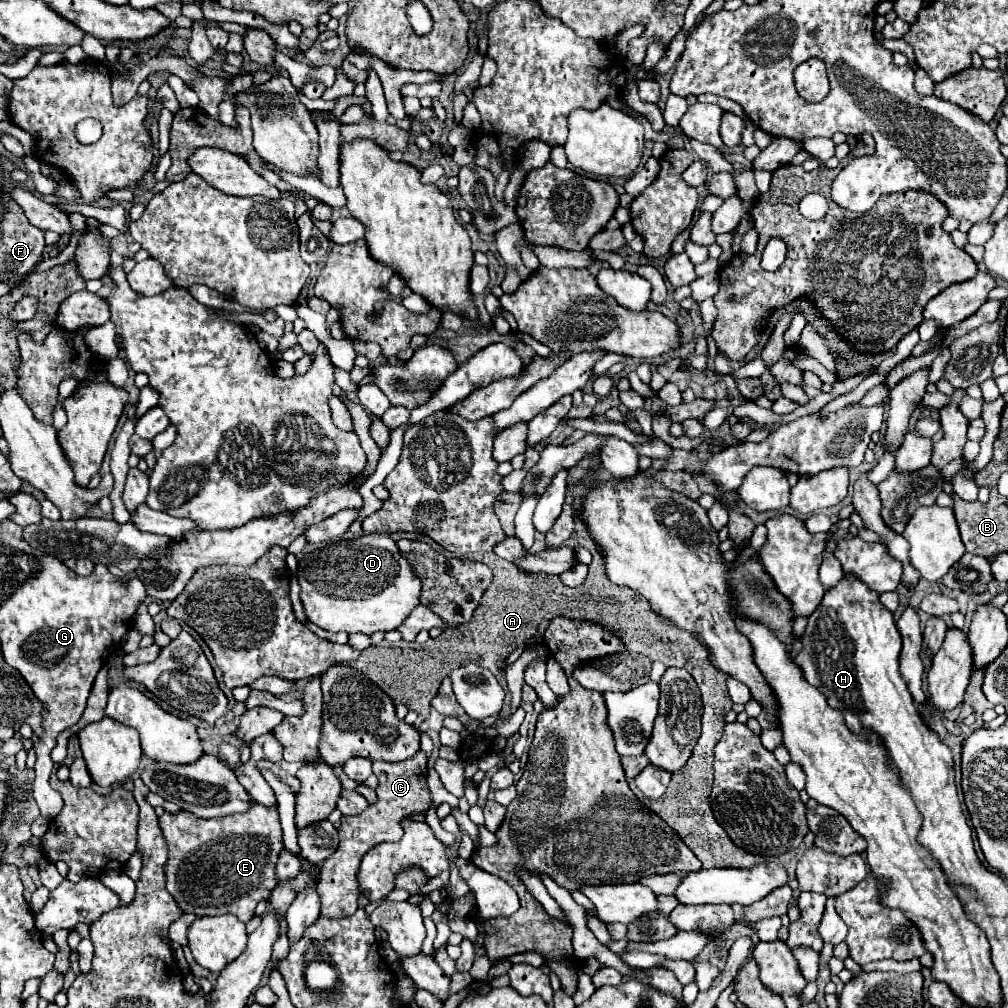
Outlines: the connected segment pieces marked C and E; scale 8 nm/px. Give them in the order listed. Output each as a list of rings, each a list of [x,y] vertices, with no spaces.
[[[417,751],[415,757],[399,761],[399,763],[387,763],[387,761],[373,761],[373,773],[379,779],[377,785],[377,801],[369,805],[363,813],[355,817],[341,817],[339,823],[339,849],[331,859],[327,859],[321,865],[321,879],[319,879],[319,897],[321,897],[321,915],[327,917],[343,917],[353,915],[357,911],[357,899],[359,899],[359,865],[363,855],[375,847],[375,843],[381,841],[393,841],[401,839],[401,819],[409,813],[427,813],[431,807],[431,793],[427,787],[427,755],[423,751]]]
[[[251,799],[247,813],[199,819],[187,811],[177,811],[163,813],[159,825],[169,849],[167,891],[181,911],[191,911],[197,917],[231,913],[247,923],[257,903],[269,899],[277,883],[275,863],[283,849],[277,807],[263,807]]]

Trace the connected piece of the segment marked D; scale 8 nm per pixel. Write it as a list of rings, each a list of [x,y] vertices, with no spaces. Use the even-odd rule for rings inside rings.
[[[385,533],[329,543],[327,547],[301,553],[297,561],[303,611],[307,621],[325,631],[367,635],[373,635],[375,631],[391,631],[403,623],[411,607],[419,605],[421,583],[395,541]]]

